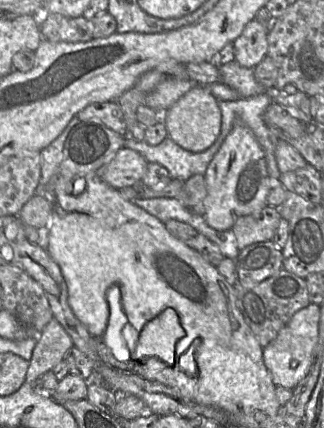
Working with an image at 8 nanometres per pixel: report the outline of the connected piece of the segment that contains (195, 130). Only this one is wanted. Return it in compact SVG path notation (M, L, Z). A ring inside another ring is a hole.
M194 86L171 108L162 113L168 137L187 151L199 153L208 149L219 137L222 113L218 100L207 87Z

